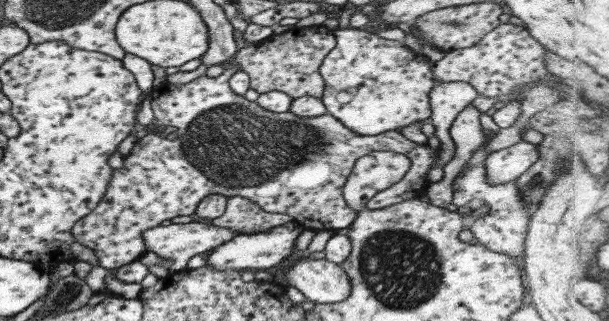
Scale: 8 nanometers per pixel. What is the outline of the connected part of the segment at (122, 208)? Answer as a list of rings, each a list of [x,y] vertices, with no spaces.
[[[227,63],[218,76],[204,74],[177,86],[165,80],[148,92],[147,98],[156,125],[165,126],[168,130],[147,133],[138,138],[130,152],[124,156],[122,167],[112,171],[100,202],[71,226],[74,240],[90,248],[96,255],[98,266],[116,269],[138,260],[136,258],[145,253],[142,231],[158,226],[162,220],[194,213],[196,205],[210,194],[239,196],[251,200],[264,212],[288,215],[302,229],[345,231],[354,220],[355,210],[344,202],[341,194],[344,181],[350,174],[354,161],[372,151],[392,151],[404,155],[409,160],[409,167],[399,181],[369,198],[366,208],[384,208],[404,200],[418,199],[423,194],[423,188],[429,185],[426,173],[437,162],[439,148],[416,144],[399,131],[393,130],[374,136],[357,135],[327,113],[314,118],[300,118],[289,110],[267,111],[255,102],[246,100],[246,96],[235,95],[230,90],[228,79],[236,71],[240,71],[237,64]]]

